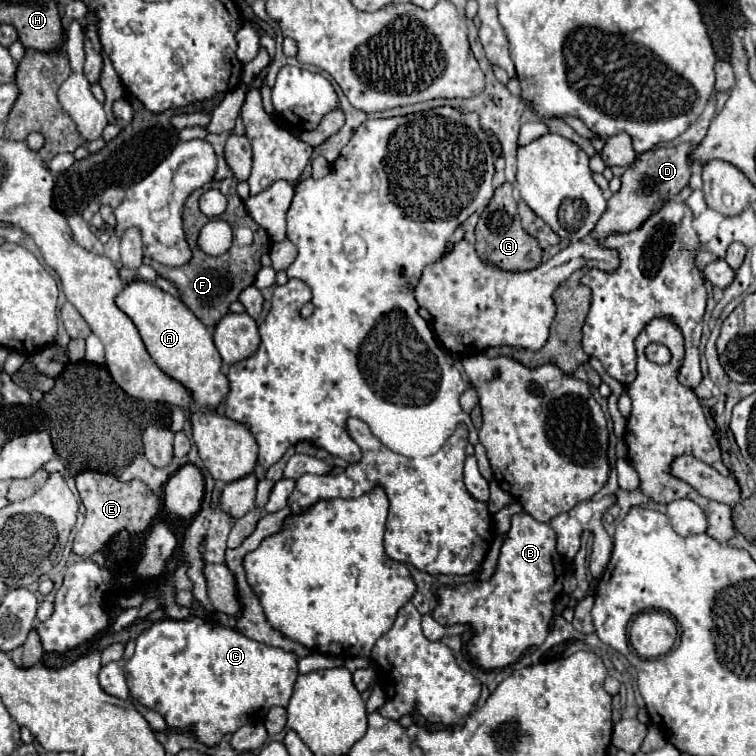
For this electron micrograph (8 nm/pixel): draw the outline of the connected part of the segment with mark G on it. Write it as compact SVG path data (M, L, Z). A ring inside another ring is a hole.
M505 182L495 190L495 196L487 204L485 212L479 218L477 230L477 254L483 262L495 264L501 270L533 270L543 262L543 250L531 234L521 228L521 218L517 212L517 200L513 198L513 186Z

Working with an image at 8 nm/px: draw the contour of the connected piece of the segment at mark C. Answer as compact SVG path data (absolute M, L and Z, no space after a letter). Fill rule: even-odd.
M197 616L187 620L165 618L139 634L135 654L125 660L125 678L133 700L153 712L159 712L171 728L177 728L179 732L191 730L197 742L213 748L225 734L237 732L243 724L263 722L267 710L279 704L275 700L281 700L283 708L289 704L297 680L297 656L281 648L255 642L235 628L205 622Z

